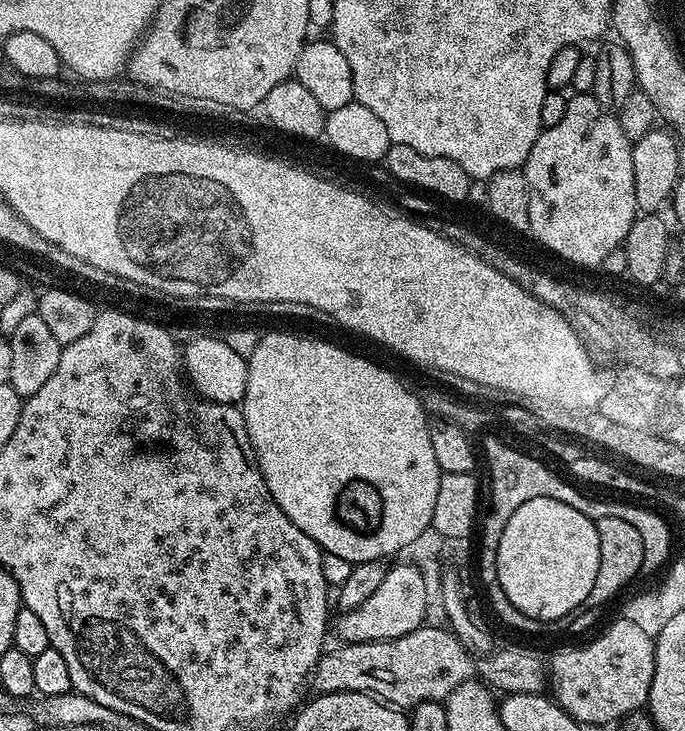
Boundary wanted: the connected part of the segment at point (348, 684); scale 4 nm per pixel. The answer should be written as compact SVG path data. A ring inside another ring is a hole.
M428 627L416 628L410 634L402 634L402 638L365 644L341 643L340 648L333 652L325 651L310 677L311 691L316 694L366 692L401 710L411 710L427 700L443 702L463 680L471 680L475 676L500 694L513 696L545 691L550 680L545 661L543 664L538 657L532 656L530 649L520 644L508 644L475 660L473 653L464 648L447 627Z

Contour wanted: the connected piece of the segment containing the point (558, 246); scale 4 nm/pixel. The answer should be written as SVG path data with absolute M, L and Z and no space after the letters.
M573 95L566 106L566 115L558 126L541 131L530 150L528 161L522 165L530 190L530 236L554 255L572 264L581 264L584 268L603 265L606 254L623 245L638 215L634 198L632 146L633 141L622 134L619 119L609 109L602 107L595 95Z

